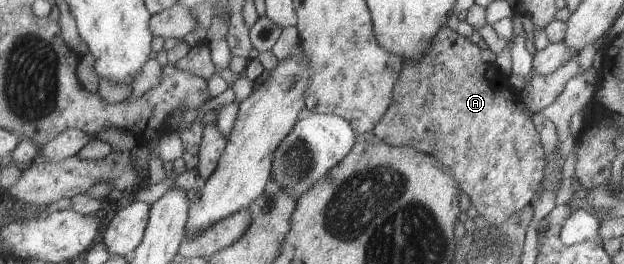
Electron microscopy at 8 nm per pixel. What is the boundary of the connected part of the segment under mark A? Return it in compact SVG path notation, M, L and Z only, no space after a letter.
M447 26L440 29L438 35L433 40L431 49L427 51L427 55L421 61L404 60L398 84L394 89L393 103L391 103L387 115L383 117L383 121L375 127L373 132L379 139L382 139L389 145L399 147L411 146L421 152L437 157L443 167L451 169L451 172L459 183L460 191L468 195L471 204L475 207L478 214L484 217L485 223L500 226L503 223L507 223L515 213L535 202L536 196L539 194L539 189L541 189L541 185L544 185L544 179L546 178L545 167L547 166L548 153L545 151L535 122L525 115L523 112L525 109L521 109L521 103L523 102L522 92L515 89L509 83L509 76L501 72L494 63L483 61L481 59L482 52L481 47L467 38L467 35L463 35L459 31L450 29Z

